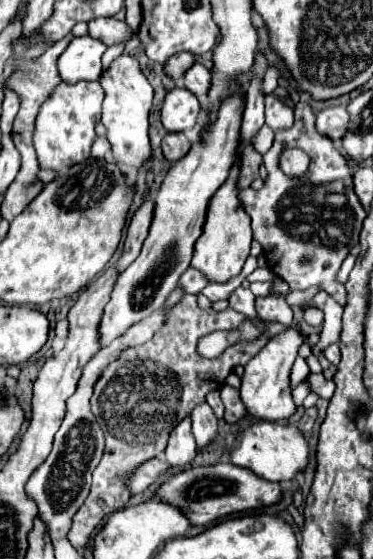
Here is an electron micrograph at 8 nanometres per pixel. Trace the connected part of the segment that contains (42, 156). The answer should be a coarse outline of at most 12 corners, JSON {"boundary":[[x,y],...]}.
{"boundary":[[61,82],[41,106],[33,144],[41,168],[91,156],[99,82]]}

